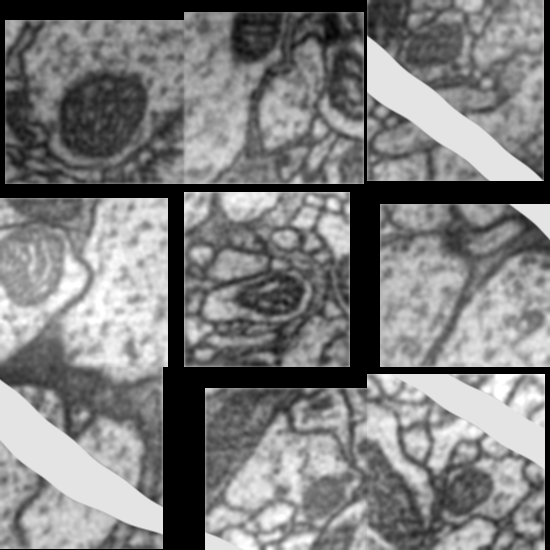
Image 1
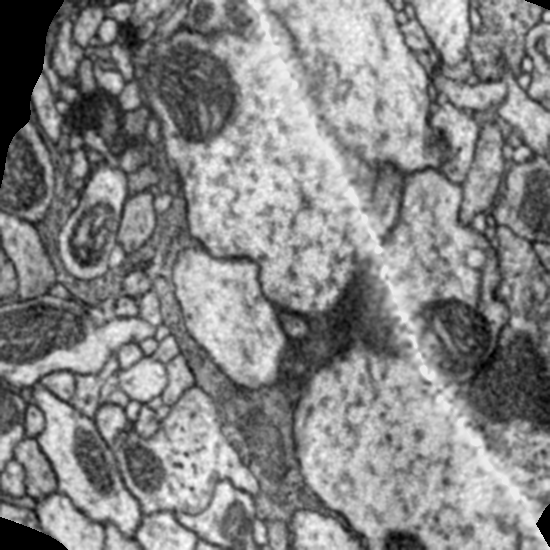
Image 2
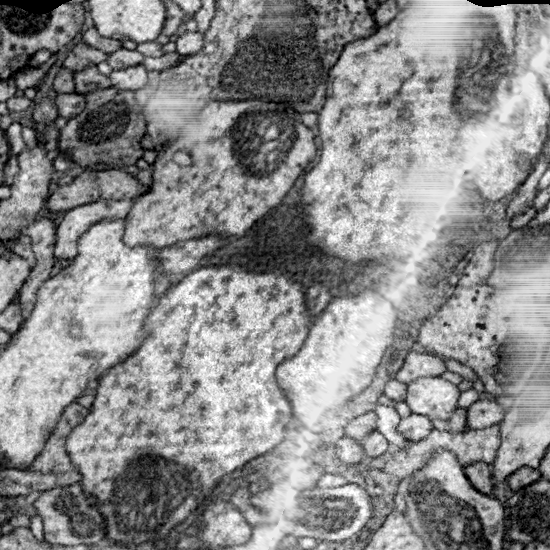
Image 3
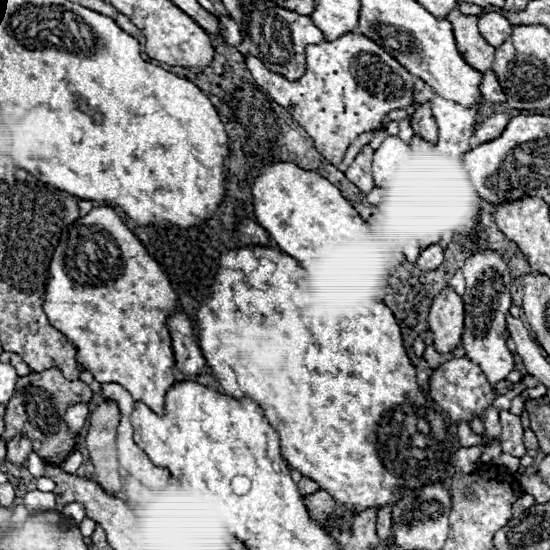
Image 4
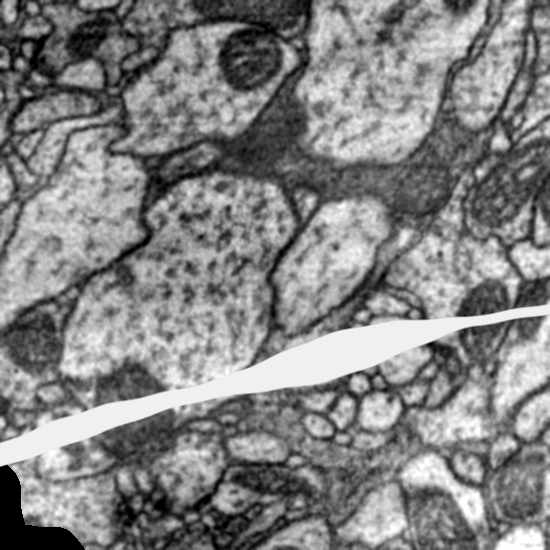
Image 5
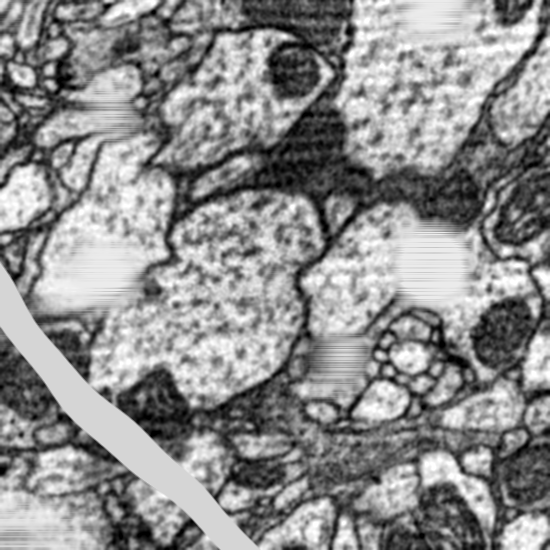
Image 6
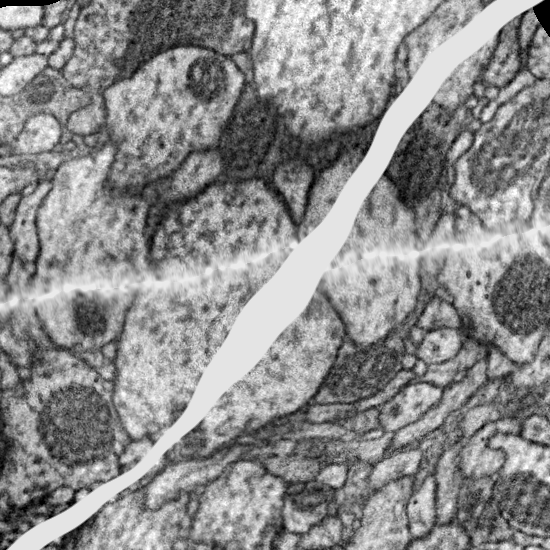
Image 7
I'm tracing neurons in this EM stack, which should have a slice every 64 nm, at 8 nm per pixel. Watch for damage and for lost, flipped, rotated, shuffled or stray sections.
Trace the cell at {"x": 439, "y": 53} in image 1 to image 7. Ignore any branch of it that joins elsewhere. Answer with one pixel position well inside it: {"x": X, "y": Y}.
{"x": 1, "y": 118}

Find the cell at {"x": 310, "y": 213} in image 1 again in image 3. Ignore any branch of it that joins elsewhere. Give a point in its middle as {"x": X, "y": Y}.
{"x": 364, "y": 424}

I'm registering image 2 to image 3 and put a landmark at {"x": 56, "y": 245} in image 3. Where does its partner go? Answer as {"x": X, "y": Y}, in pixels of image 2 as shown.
{"x": 454, "y": 106}

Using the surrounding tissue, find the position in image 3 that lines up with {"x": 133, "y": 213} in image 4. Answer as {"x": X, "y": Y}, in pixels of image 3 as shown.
{"x": 318, "y": 169}

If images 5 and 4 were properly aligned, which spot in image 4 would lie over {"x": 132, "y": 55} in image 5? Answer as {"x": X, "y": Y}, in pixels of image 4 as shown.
{"x": 64, "y": 367}

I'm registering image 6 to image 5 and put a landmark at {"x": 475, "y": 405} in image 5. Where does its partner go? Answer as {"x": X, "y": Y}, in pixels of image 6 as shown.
{"x": 488, "y": 405}

